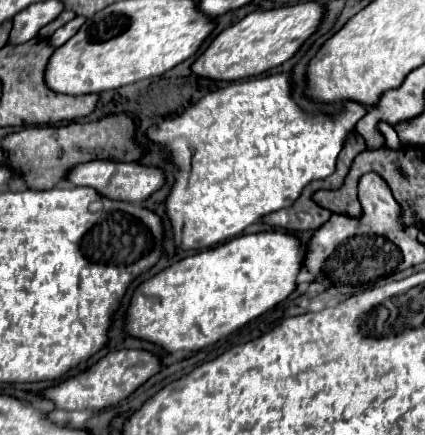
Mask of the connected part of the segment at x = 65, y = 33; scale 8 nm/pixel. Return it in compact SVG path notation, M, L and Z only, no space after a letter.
M76 16L74 20L70 20L70 22L68 22L68 24L64 24L62 28L58 28L58 30L56 30L56 34L52 34L52 36L48 38L48 44L50 44L50 46L54 44L54 48L62 46L66 40L70 40L70 38L78 32L78 28L84 24L84 20L86 20L86 18Z

